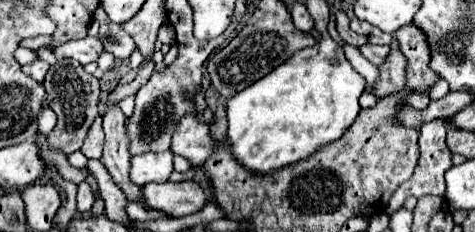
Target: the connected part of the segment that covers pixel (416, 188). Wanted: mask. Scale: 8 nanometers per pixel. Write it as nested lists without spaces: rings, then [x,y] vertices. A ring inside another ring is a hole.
[[[436,119],[432,123],[424,123],[420,127],[420,139],[418,139],[418,145],[420,145],[420,159],[418,159],[418,165],[414,169],[414,175],[402,183],[398,187],[398,191],[390,198],[386,213],[388,215],[393,214],[395,211],[401,208],[406,201],[406,197],[414,195],[414,197],[424,197],[424,195],[438,195],[438,197],[444,197],[444,173],[452,167],[452,153],[448,151],[446,147],[446,125],[442,119]]]

